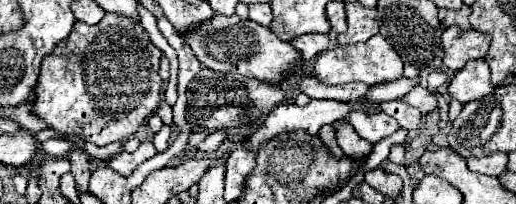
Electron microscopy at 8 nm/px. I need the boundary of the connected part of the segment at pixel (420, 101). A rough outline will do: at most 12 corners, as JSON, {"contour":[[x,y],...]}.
{"contour":[[417,85],[405,103],[421,113],[435,111],[437,97],[425,87]]}

